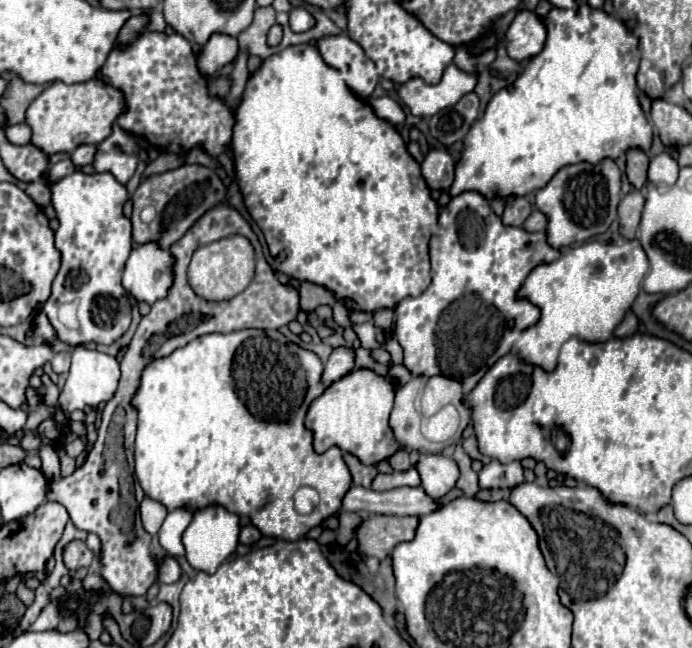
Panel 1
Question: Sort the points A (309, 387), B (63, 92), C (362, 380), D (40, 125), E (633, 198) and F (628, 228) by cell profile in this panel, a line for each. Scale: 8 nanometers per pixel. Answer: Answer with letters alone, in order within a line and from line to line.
A
B D
C
E F

